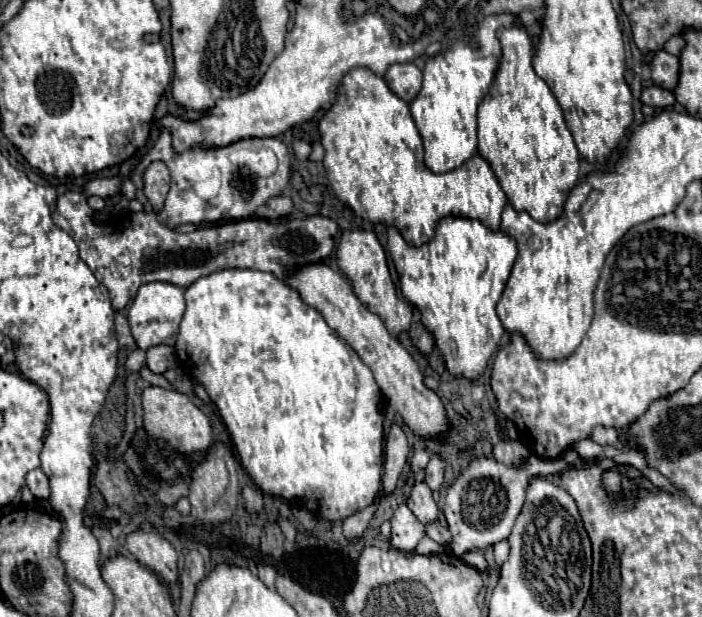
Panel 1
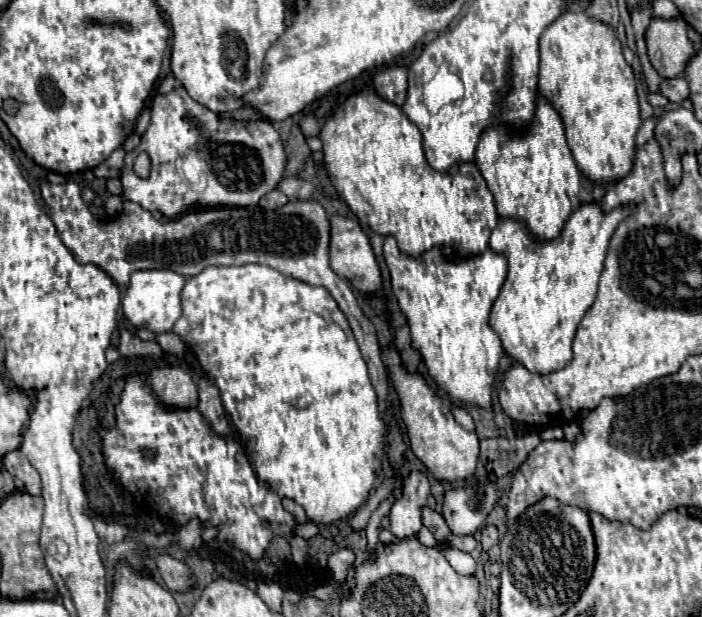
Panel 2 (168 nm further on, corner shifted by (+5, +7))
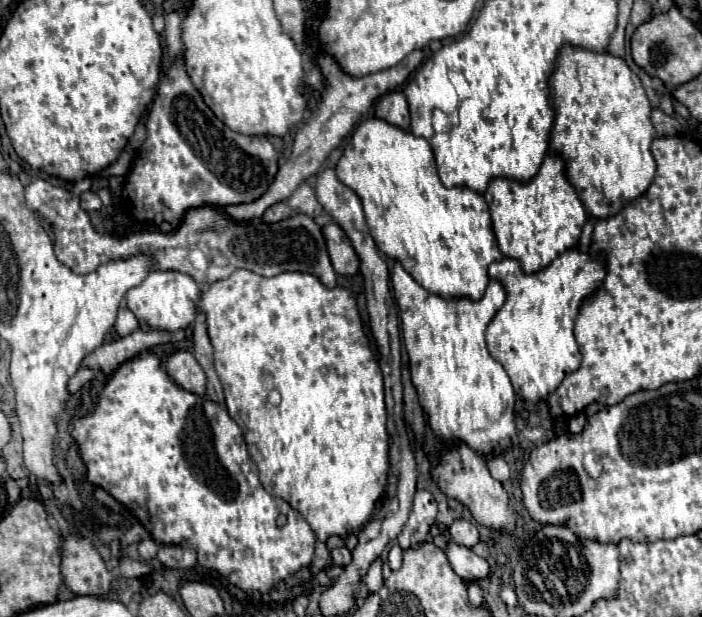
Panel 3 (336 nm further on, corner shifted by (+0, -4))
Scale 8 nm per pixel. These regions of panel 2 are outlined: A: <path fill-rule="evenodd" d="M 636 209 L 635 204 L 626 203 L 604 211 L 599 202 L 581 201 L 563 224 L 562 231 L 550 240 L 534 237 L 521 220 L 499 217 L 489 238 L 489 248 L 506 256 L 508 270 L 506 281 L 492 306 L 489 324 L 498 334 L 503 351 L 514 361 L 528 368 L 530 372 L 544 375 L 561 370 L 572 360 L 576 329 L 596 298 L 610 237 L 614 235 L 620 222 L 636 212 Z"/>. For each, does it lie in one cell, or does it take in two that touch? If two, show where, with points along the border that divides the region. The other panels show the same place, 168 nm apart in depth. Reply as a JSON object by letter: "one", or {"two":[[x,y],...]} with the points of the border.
{"A":"one"}

